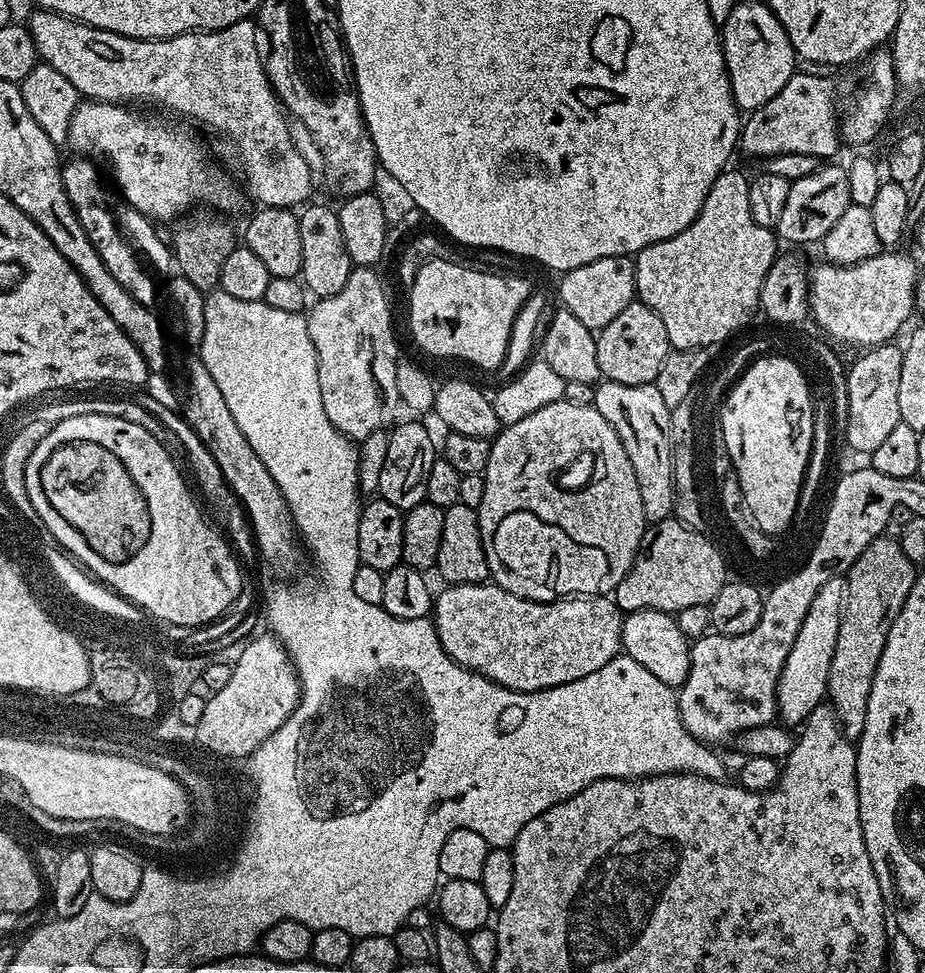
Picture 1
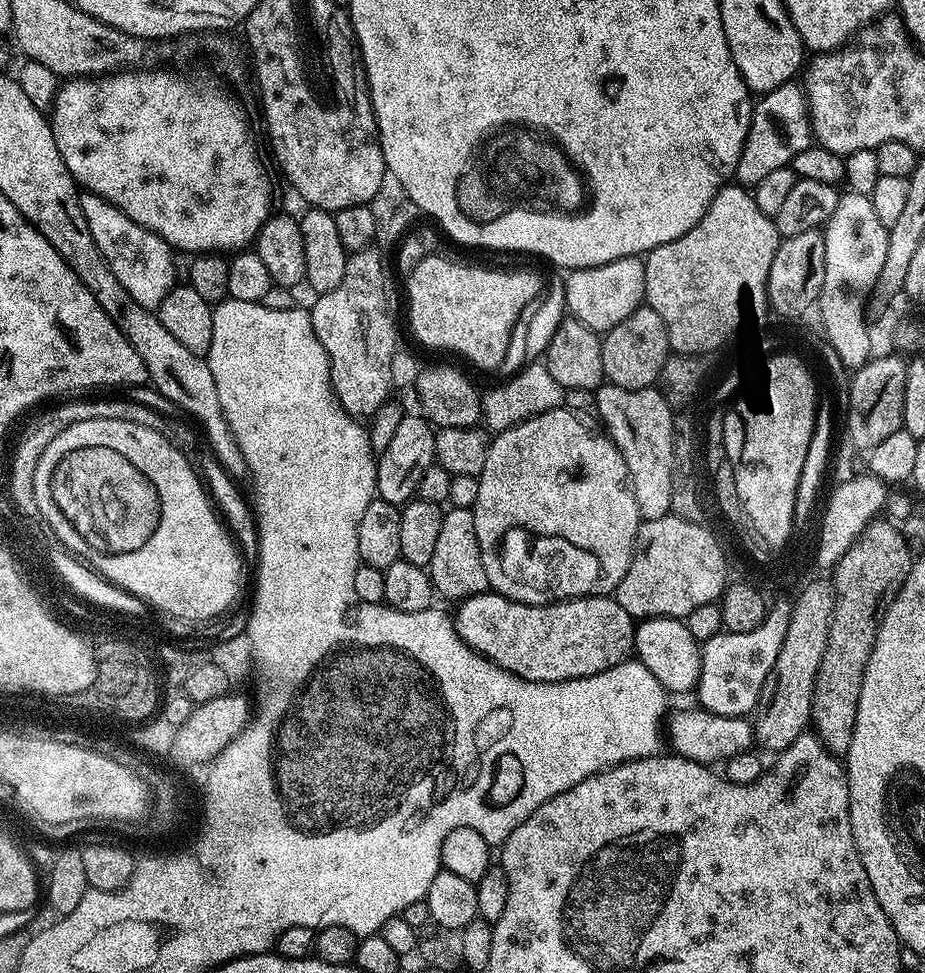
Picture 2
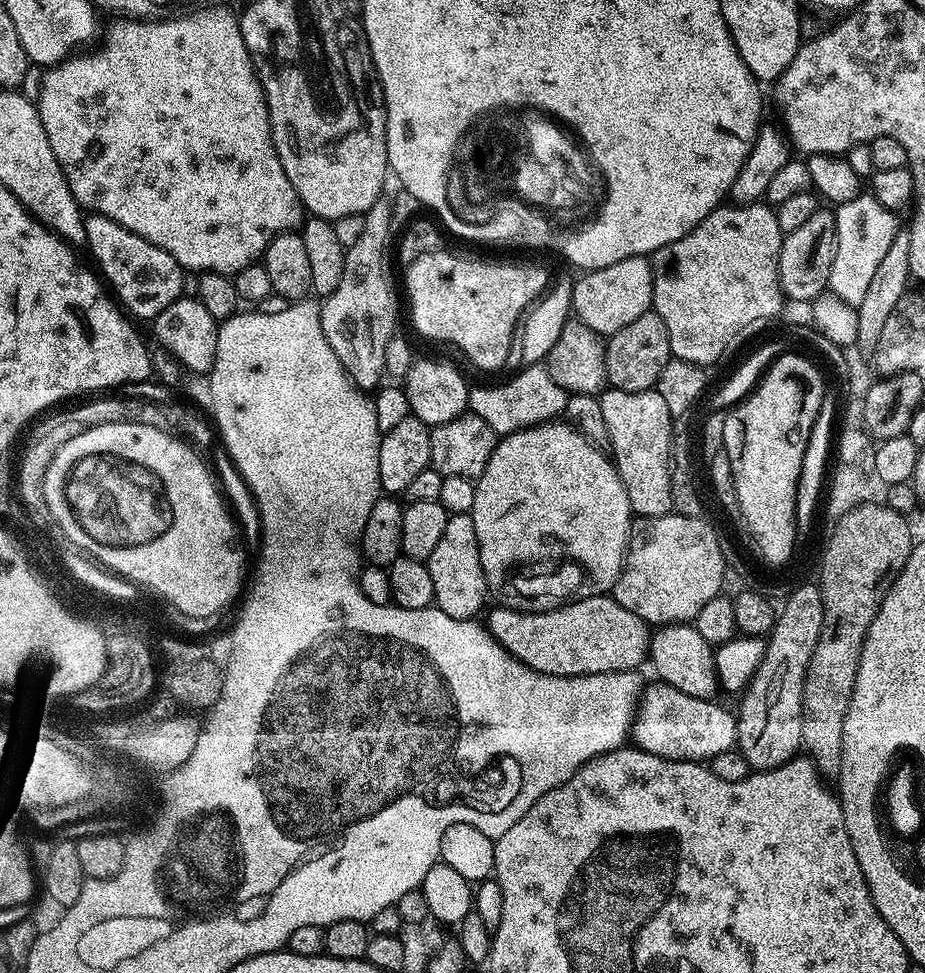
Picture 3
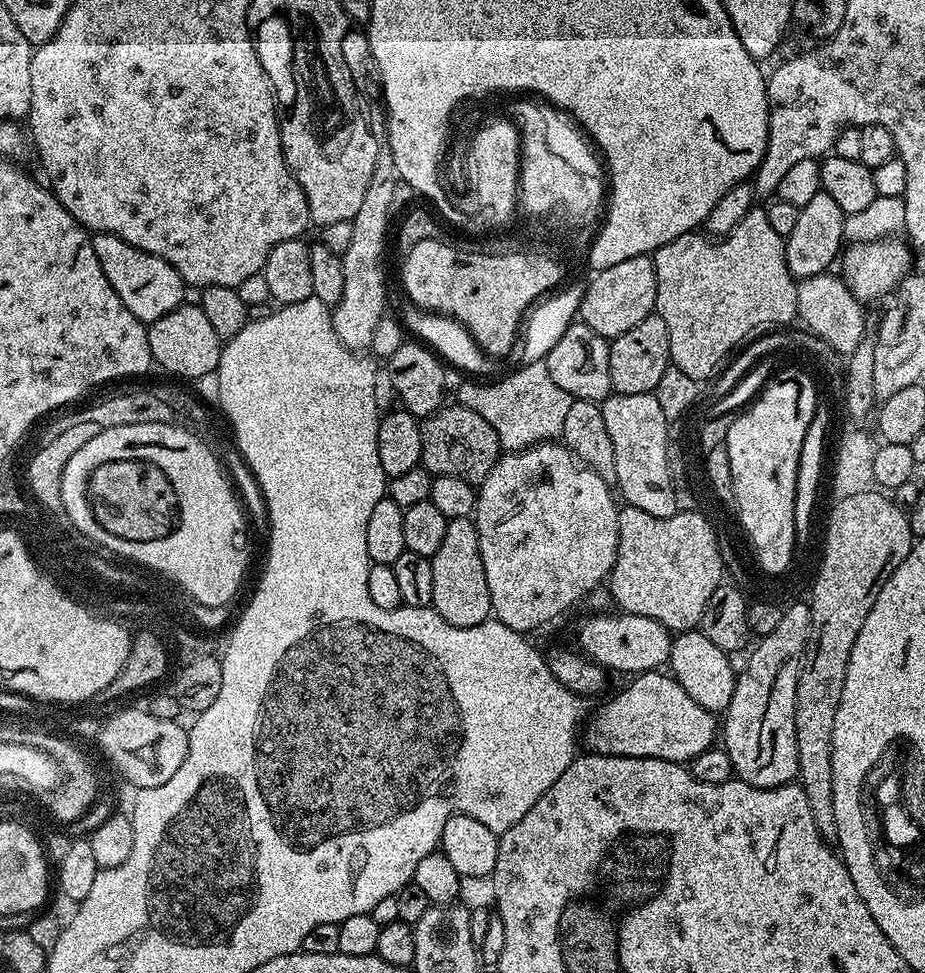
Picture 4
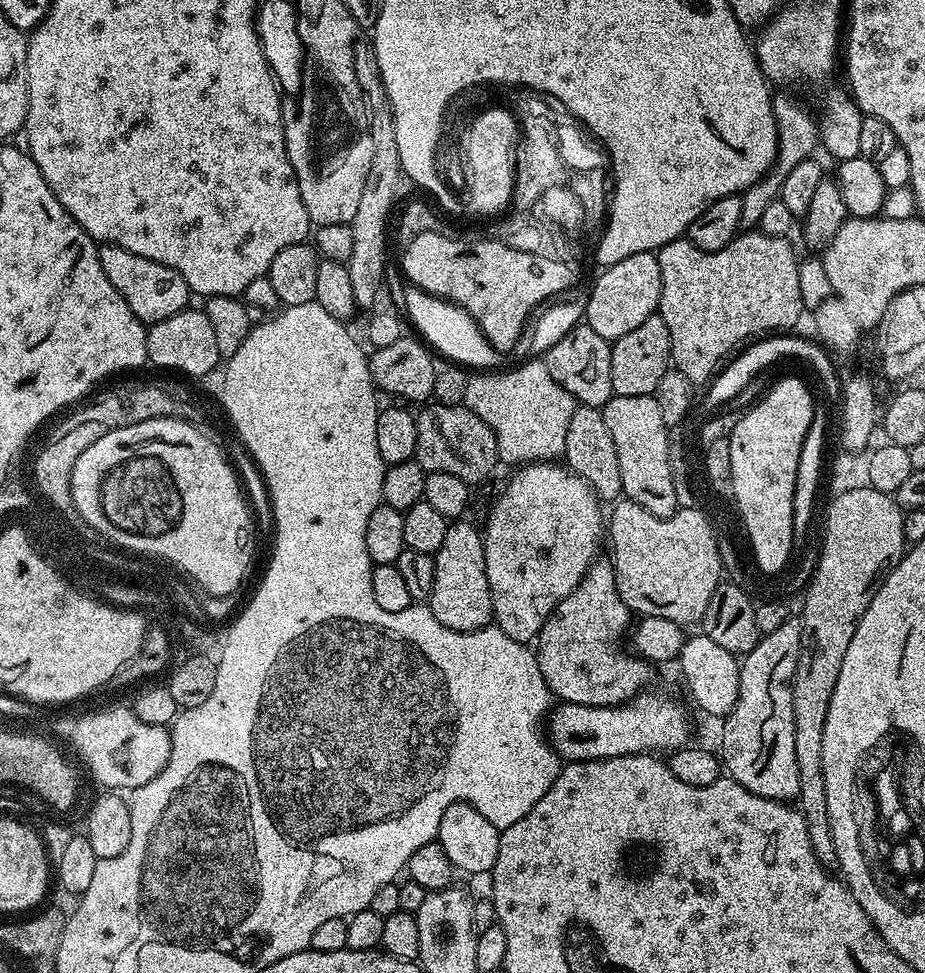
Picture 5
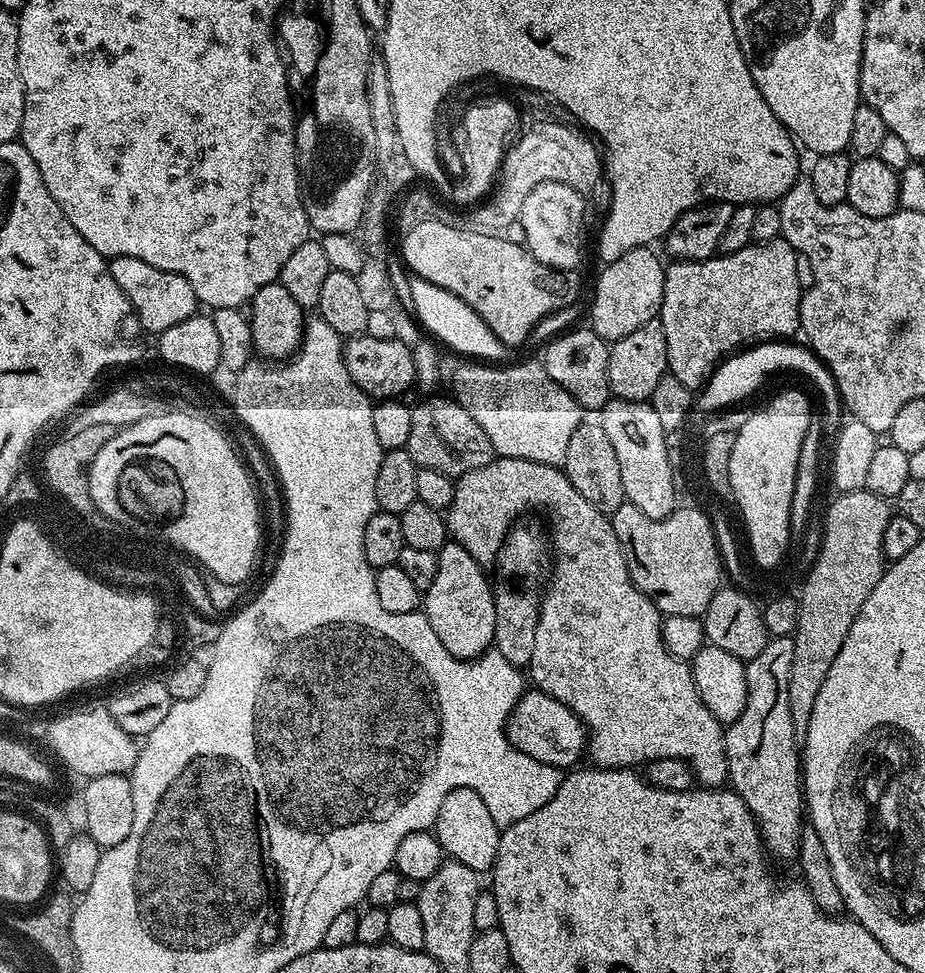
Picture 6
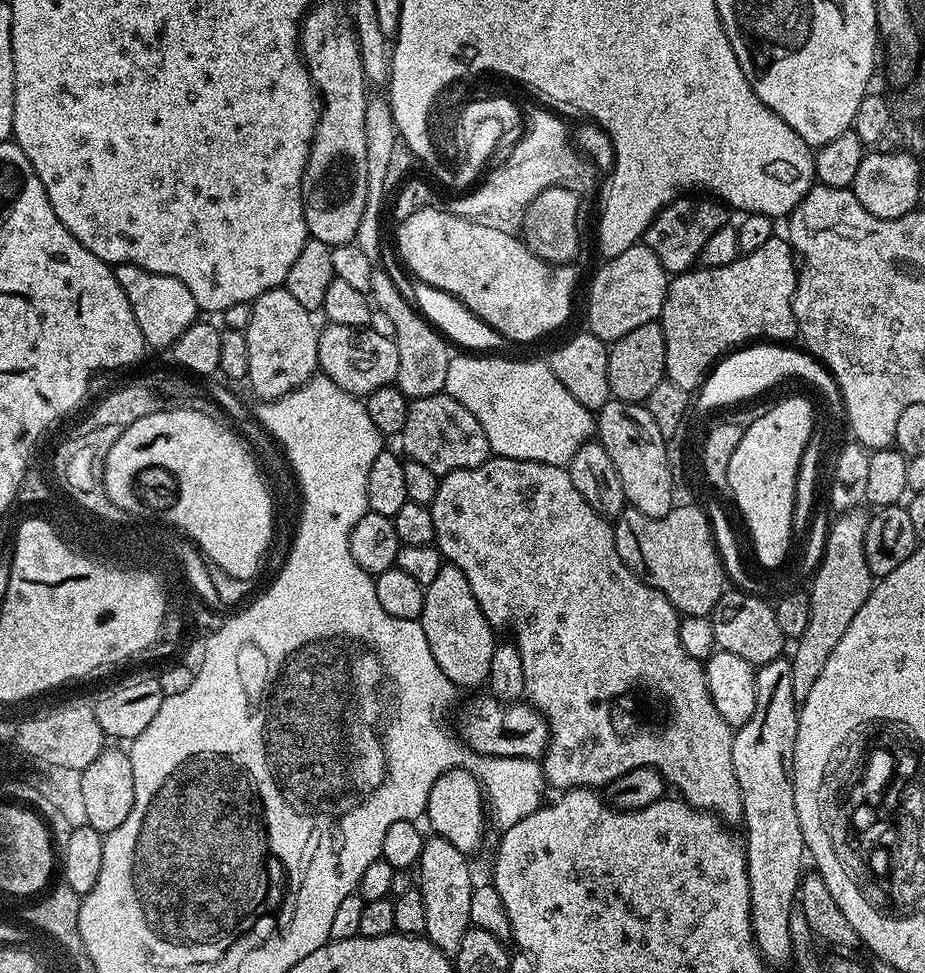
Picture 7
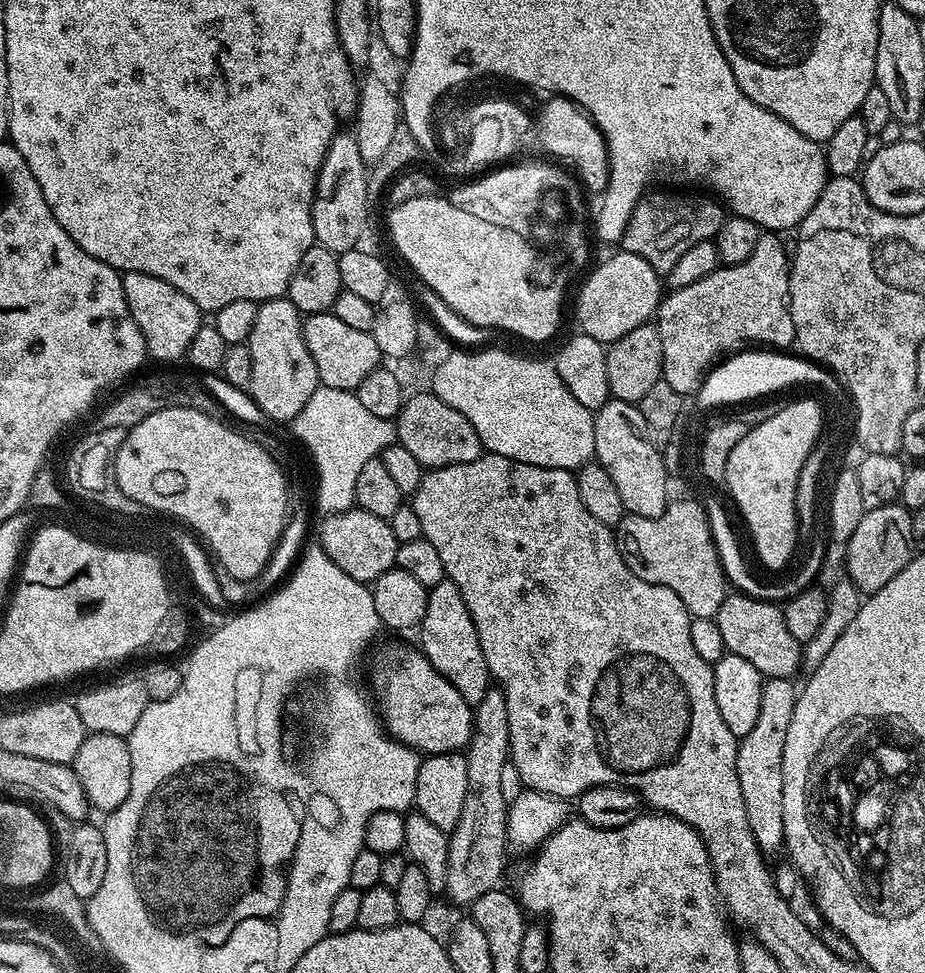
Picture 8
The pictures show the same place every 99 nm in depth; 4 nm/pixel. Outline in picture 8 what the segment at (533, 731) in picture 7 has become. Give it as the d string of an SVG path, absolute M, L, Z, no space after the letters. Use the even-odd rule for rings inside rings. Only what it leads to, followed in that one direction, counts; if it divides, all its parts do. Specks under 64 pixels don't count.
M415 647L412 648L386 649L384 652L384 668L380 668L376 672L376 684L380 687L380 704L378 700L378 708L382 713L382 720L386 725L388 734L392 736L393 739L399 740L401 744L407 744L409 748L415 748L417 752L424 756L437 756L438 754L458 752L467 749L468 742L472 738L472 728L474 725L473 705L468 704L466 698L462 698L462 694L458 694L458 690L454 690L454 686L450 686L450 682L446 682L446 678L442 678L442 674L438 674L438 670L434 670L434 666L426 659L423 652L417 650Z

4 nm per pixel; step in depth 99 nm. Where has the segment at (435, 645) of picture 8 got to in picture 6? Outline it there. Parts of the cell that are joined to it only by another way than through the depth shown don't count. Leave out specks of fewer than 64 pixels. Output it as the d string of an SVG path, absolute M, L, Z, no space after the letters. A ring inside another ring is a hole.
M455 542L445 544L436 557L438 574L434 574L434 583L422 594L424 617L452 656L475 660L494 644L494 598L489 573L487 576L485 565L470 558L466 549Z

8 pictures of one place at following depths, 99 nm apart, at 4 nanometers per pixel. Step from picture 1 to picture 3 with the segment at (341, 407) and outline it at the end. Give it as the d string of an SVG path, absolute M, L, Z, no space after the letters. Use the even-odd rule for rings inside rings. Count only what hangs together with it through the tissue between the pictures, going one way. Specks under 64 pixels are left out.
M384 198L376 200L370 206L370 210L363 213L363 218L362 230L354 246L350 246L345 251L342 279L338 282L338 290L334 290L334 294L323 297L320 304L320 325L322 334L326 334L326 342L330 342L330 350L338 354L338 362L342 362L342 366L348 371L352 380L361 388L372 390L381 383L380 376L385 375L386 342L397 331L396 296L392 293L391 282L384 277L384 251L388 248L388 235L394 232L389 201Z

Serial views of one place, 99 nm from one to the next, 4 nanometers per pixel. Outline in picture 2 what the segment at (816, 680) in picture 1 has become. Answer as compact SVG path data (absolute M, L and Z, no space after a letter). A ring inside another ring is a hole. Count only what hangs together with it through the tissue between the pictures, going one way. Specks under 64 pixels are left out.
M827 579L809 580L803 586L805 588L796 596L796 605L788 612L786 638L782 642L782 650L778 650L778 658L764 683L764 689L760 695L760 709L755 717L757 720L754 720L755 743L761 744L766 751L772 752L771 754L785 752L809 727L812 718L814 678L818 674L818 666L822 662L822 654L826 650L826 638L832 621L832 608L836 604L834 589Z

